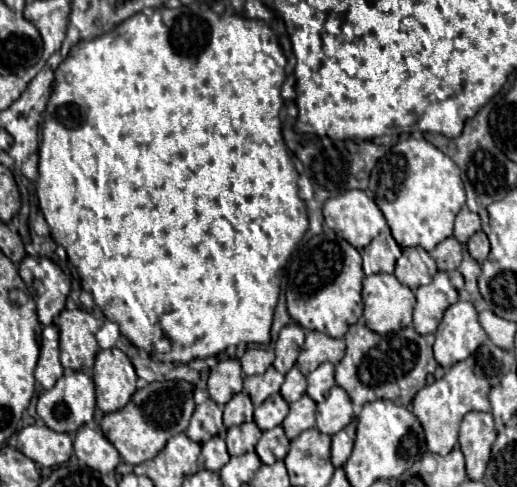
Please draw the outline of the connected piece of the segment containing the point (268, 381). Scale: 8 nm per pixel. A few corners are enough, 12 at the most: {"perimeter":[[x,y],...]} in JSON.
{"perimeter":[[276,368],[246,376],[242,392],[254,406],[280,390],[284,376]]}

